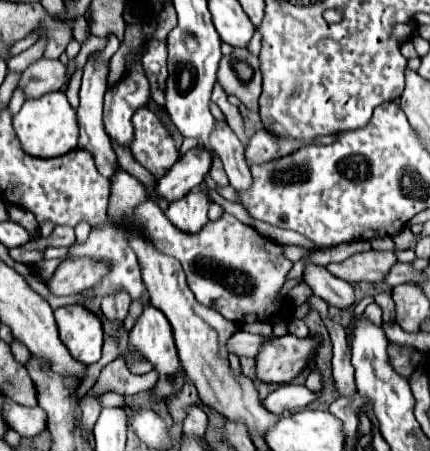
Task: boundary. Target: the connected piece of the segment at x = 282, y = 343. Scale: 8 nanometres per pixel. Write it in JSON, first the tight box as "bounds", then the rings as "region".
{"bounds":[257,335,317,383],"region":[[[283,335],[269,339],[259,351],[257,359],[257,377],[265,383],[289,383],[299,371],[303,371],[317,349],[317,337],[309,335],[299,339],[295,335]]]}

